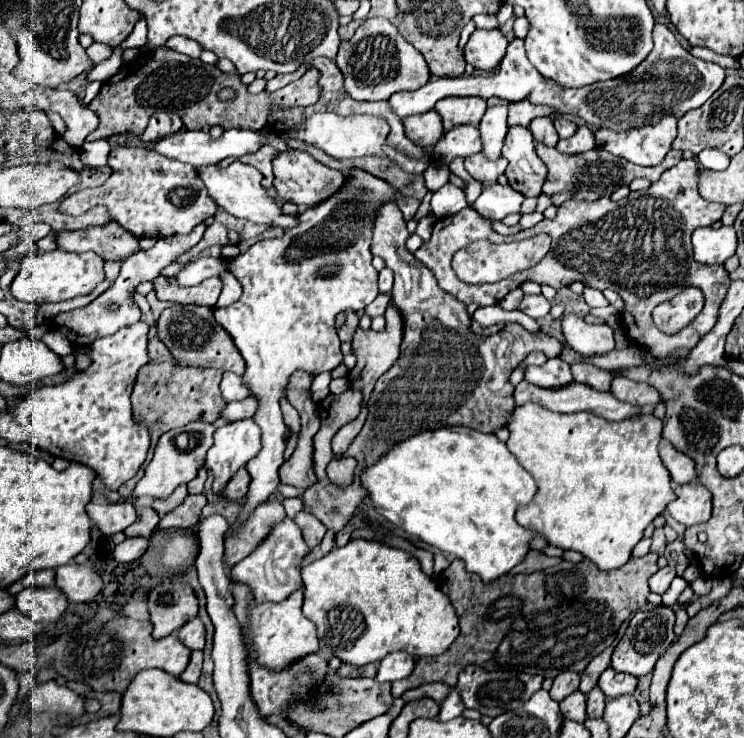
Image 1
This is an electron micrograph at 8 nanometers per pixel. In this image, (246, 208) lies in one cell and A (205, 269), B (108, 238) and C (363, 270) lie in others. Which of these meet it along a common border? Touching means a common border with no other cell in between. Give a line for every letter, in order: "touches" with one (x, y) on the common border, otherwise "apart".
A: apart
B: apart
C: touches (295, 226)

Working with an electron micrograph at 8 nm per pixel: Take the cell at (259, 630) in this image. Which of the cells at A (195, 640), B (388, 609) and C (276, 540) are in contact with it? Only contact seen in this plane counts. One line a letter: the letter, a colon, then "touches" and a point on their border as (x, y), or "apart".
A: apart
B: touches (310, 620)
C: touches (277, 601)

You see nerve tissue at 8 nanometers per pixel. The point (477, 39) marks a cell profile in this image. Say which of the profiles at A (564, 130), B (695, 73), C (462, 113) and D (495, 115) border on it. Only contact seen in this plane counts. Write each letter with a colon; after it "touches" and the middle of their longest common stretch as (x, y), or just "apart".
A: apart
B: touches (498, 65)
C: apart
D: apart

